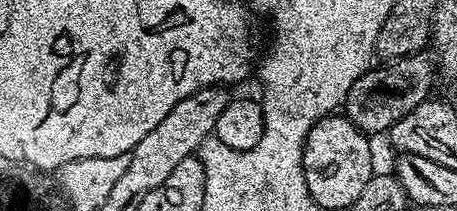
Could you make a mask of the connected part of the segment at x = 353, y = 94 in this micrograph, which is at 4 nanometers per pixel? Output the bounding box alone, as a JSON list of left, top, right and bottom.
[345,53,437,134]

